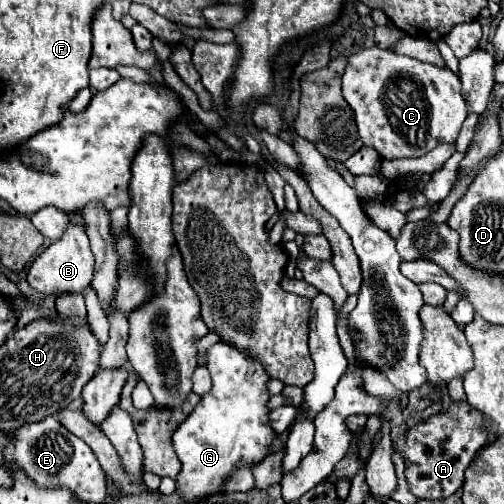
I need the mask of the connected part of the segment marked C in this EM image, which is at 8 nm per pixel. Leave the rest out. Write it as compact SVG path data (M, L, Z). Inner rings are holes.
M380 47L360 49L348 57L346 71L342 75L342 97L348 101L356 115L358 135L364 145L374 147L382 159L402 159L402 157L422 157L432 151L436 145L454 143L460 127L468 115L462 85L450 69L438 69L434 65L422 63L418 59L398 55Z

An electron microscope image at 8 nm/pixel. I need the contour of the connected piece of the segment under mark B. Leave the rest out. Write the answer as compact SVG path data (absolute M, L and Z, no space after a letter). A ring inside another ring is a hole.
M68 225L64 237L42 251L28 269L26 281L40 295L62 295L62 293L82 293L94 275L94 255L90 249L88 235L78 225Z

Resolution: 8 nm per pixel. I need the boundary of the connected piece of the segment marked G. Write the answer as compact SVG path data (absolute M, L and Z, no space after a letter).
M222 341L208 349L206 367L212 375L212 391L202 395L194 413L172 435L174 451L182 463L176 491L188 501L218 493L220 485L234 469L258 465L270 453L268 447L276 439L276 433L268 427L266 401L270 395L266 383L270 377L264 367L240 349Z

